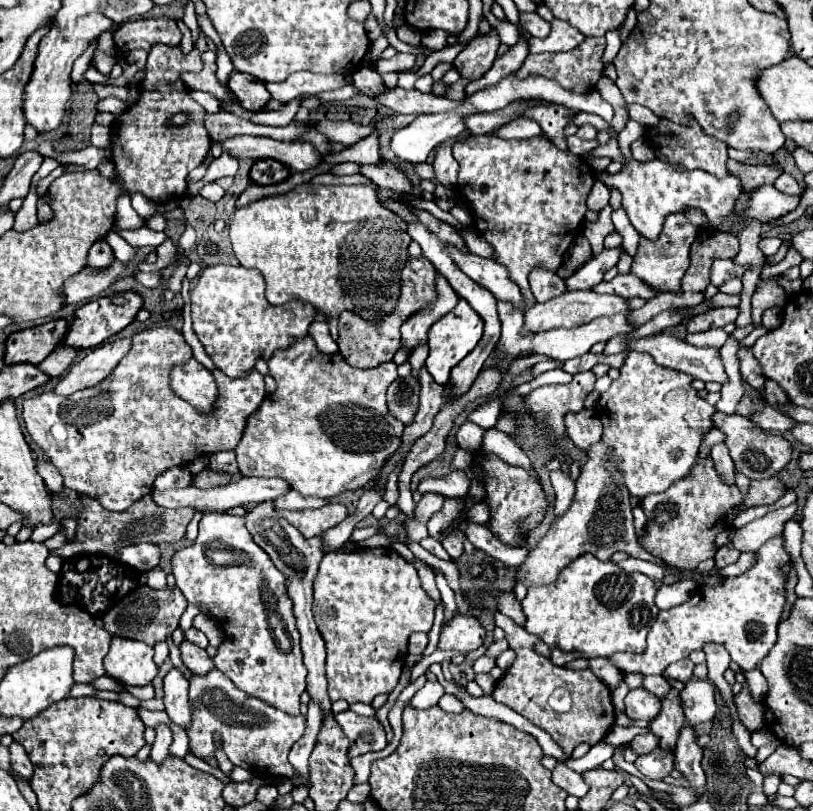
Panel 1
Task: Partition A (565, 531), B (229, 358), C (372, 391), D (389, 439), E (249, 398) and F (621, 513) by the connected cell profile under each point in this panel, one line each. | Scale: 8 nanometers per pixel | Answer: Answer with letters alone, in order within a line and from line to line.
A F
B
C D
E

